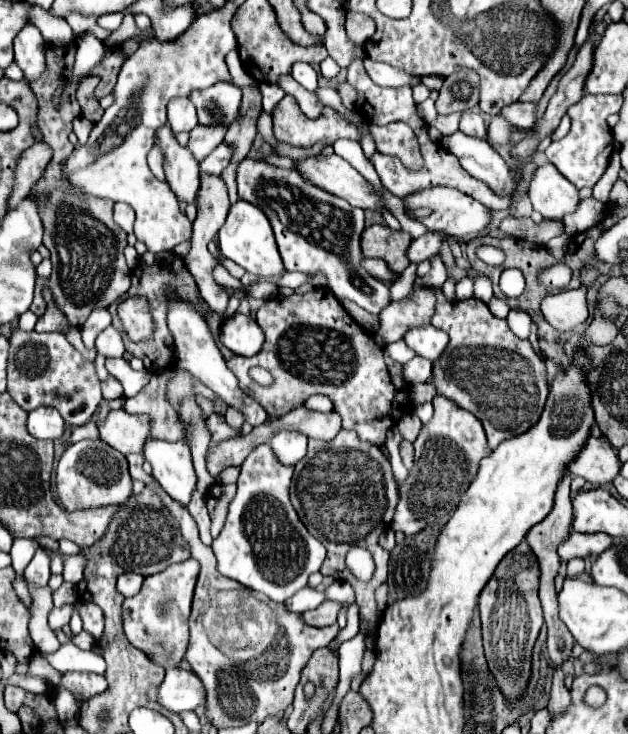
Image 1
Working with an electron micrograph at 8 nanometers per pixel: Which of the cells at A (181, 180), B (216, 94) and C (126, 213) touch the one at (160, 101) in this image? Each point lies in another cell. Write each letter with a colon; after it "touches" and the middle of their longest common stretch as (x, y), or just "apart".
A: touches (172, 191)
B: touches (210, 86)
C: touches (131, 208)

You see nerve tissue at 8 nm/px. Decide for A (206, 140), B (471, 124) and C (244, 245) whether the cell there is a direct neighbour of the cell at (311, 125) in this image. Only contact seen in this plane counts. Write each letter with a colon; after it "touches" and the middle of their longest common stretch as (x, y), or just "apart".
A: apart
B: apart
C: apart

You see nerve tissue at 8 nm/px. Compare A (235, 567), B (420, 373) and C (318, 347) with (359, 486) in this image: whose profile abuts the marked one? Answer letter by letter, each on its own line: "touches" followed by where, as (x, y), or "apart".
A: touches (303, 522)
B: apart
C: touches (360, 438)

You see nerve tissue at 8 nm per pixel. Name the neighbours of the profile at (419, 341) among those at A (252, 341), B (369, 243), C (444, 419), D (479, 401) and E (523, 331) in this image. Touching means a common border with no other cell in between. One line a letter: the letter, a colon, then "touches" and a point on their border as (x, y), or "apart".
A: apart
B: apart
C: apart
D: touches (446, 335)
E: apart

